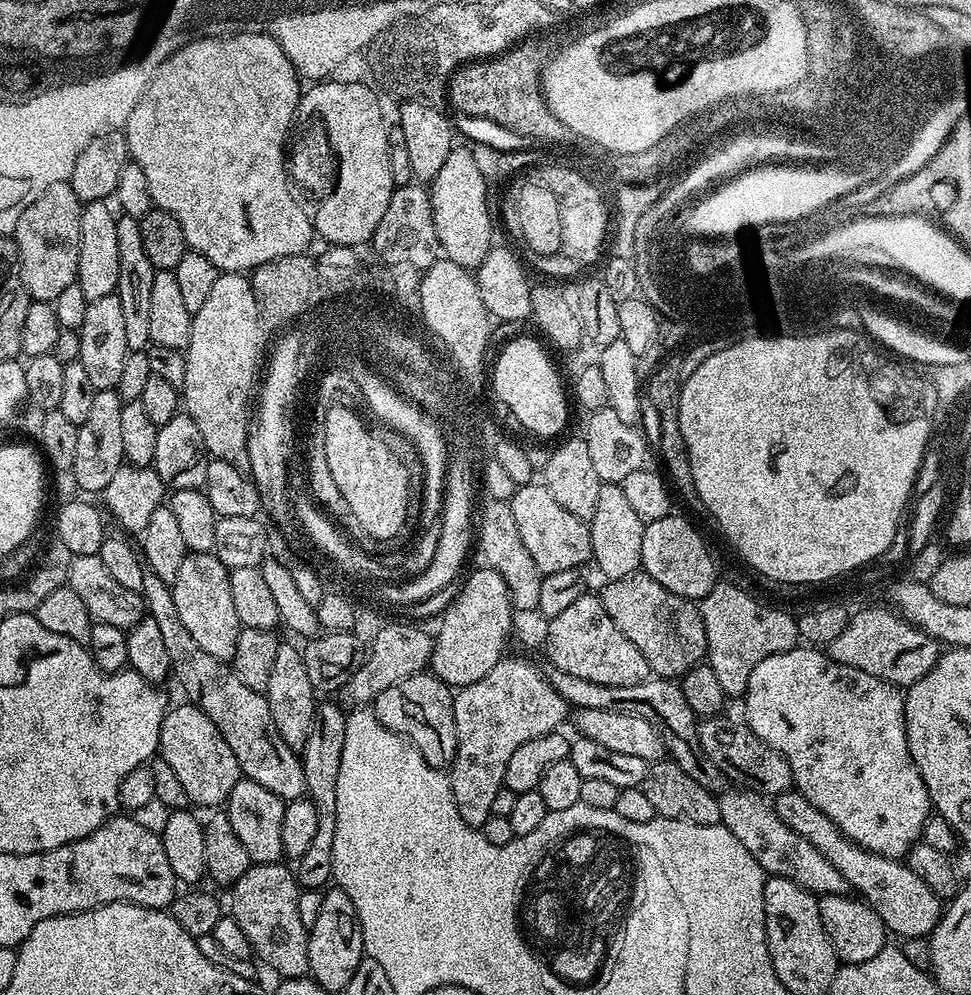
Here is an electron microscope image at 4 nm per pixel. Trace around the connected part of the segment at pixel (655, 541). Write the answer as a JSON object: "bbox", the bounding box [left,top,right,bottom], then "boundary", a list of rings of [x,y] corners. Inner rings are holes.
{"bbox":[640,514,718,602],"boundary":[[[670,514],[666,518],[645,523],[640,567],[646,574],[650,574],[650,578],[654,578],[654,582],[666,586],[670,594],[699,602],[718,583],[716,564],[699,530],[686,517],[676,515]]]}

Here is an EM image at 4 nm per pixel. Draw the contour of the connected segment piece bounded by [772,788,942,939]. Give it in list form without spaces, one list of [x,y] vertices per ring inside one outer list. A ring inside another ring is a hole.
[[[794,788],[776,796],[772,807],[780,821],[826,856],[828,864],[832,864],[848,881],[849,887],[882,918],[889,933],[908,939],[927,937],[933,931],[942,915],[942,902],[907,863],[858,847],[826,814]]]

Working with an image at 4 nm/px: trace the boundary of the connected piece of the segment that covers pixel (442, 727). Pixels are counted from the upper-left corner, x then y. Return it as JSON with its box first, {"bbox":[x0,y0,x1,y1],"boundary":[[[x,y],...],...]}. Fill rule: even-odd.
{"bbox":[374,670,456,769],"boundary":[[[425,670],[382,690],[374,702],[376,716],[390,730],[409,740],[432,768],[451,769],[456,753],[453,689]]]}

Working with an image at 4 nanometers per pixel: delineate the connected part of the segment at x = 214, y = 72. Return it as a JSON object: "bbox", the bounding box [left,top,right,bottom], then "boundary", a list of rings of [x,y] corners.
{"bbox":[122,30,314,274],"boundary":[[[255,30],[240,32],[237,36],[205,34],[200,39],[191,40],[186,46],[175,49],[171,54],[173,56],[169,60],[159,61],[160,69],[153,74],[148,89],[139,93],[134,110],[122,129],[124,137],[128,140],[131,163],[142,166],[142,174],[146,174],[146,183],[150,186],[153,205],[178,218],[178,226],[182,226],[182,234],[186,238],[189,249],[210,258],[210,262],[214,262],[214,266],[221,272],[248,274],[271,260],[307,253],[308,243],[311,242],[312,236],[314,237],[314,221],[306,211],[305,205],[303,203],[300,205],[292,197],[293,189],[290,187],[290,176],[286,171],[286,152],[284,156],[284,139],[287,138],[288,132],[290,136],[296,108],[300,105],[302,80],[280,43],[276,41],[275,36]]]}

